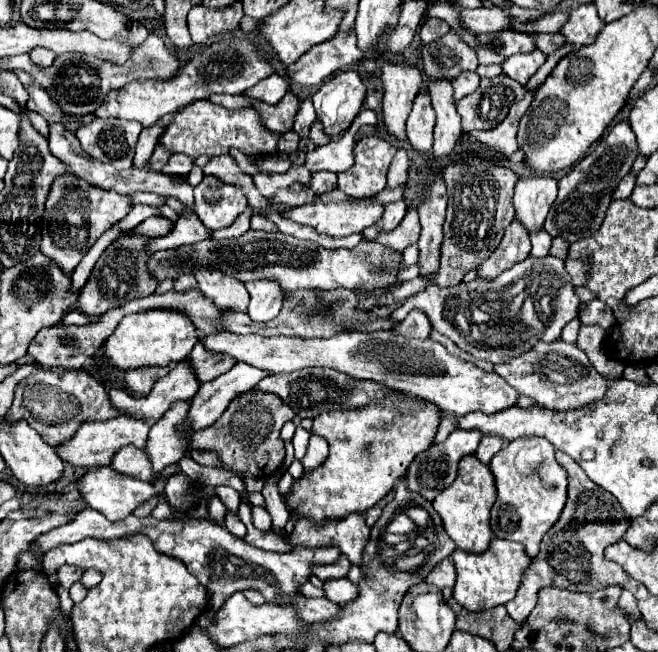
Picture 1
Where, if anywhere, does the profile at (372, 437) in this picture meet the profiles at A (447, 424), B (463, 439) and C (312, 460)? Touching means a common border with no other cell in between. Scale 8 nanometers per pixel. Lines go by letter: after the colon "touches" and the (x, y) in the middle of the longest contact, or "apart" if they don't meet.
A: touches (436, 431)
B: touches (415, 457)
C: touches (328, 450)

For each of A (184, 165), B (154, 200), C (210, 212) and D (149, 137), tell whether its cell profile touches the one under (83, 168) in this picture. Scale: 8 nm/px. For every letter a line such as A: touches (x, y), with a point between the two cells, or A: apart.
A: touches (167, 173)
B: touches (150, 192)
C: touches (193, 197)
D: touches (139, 168)

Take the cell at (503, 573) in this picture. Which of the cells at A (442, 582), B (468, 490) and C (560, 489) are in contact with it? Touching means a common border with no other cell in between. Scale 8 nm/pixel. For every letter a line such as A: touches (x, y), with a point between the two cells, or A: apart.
A: touches (456, 575)
B: touches (476, 553)
C: touches (515, 541)

